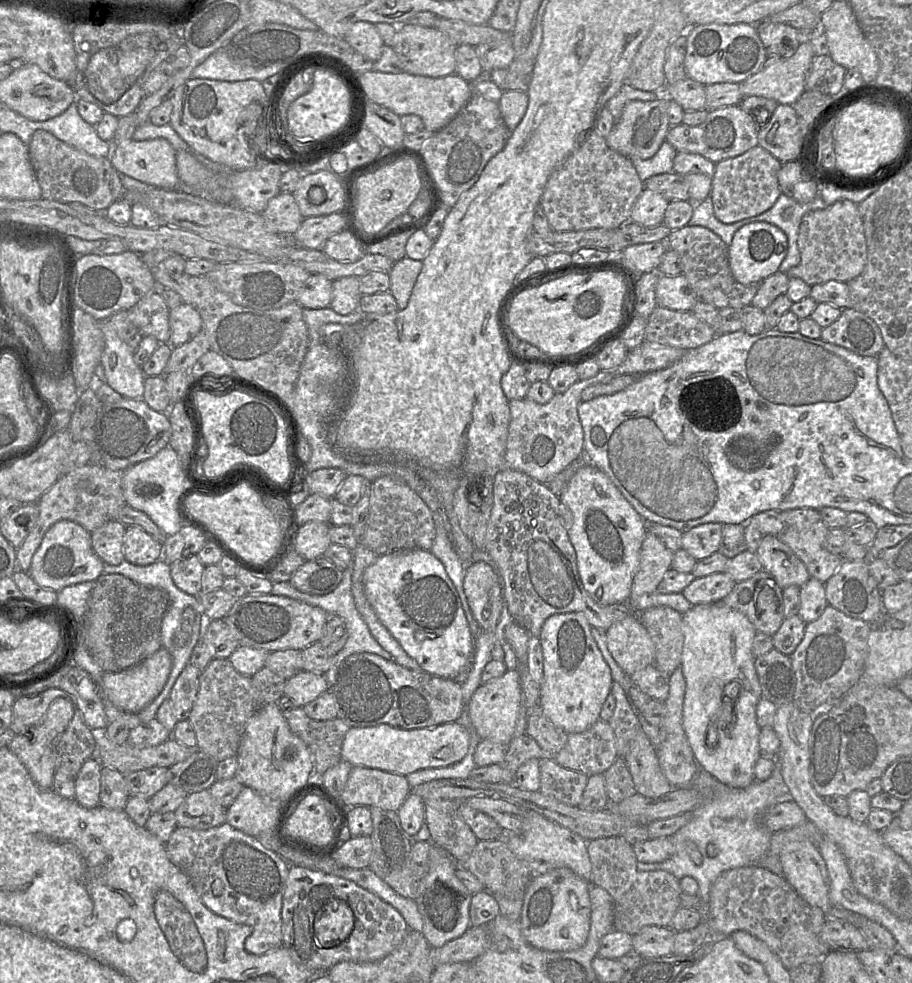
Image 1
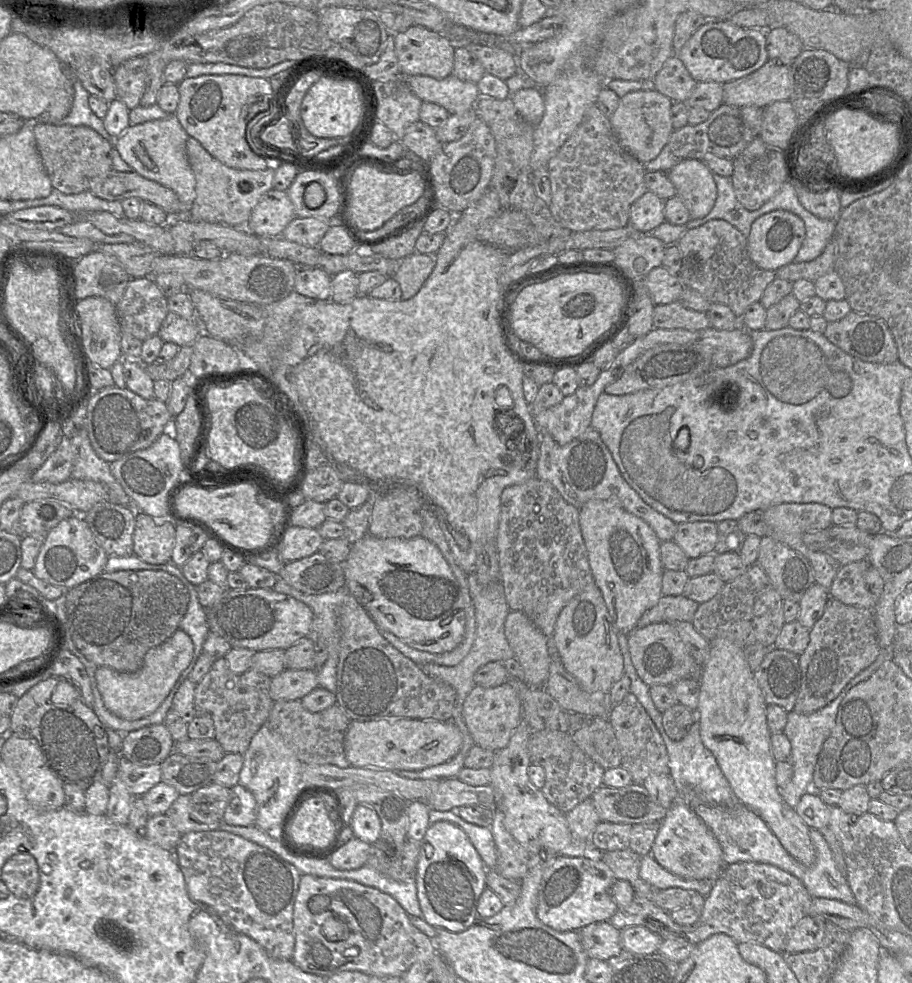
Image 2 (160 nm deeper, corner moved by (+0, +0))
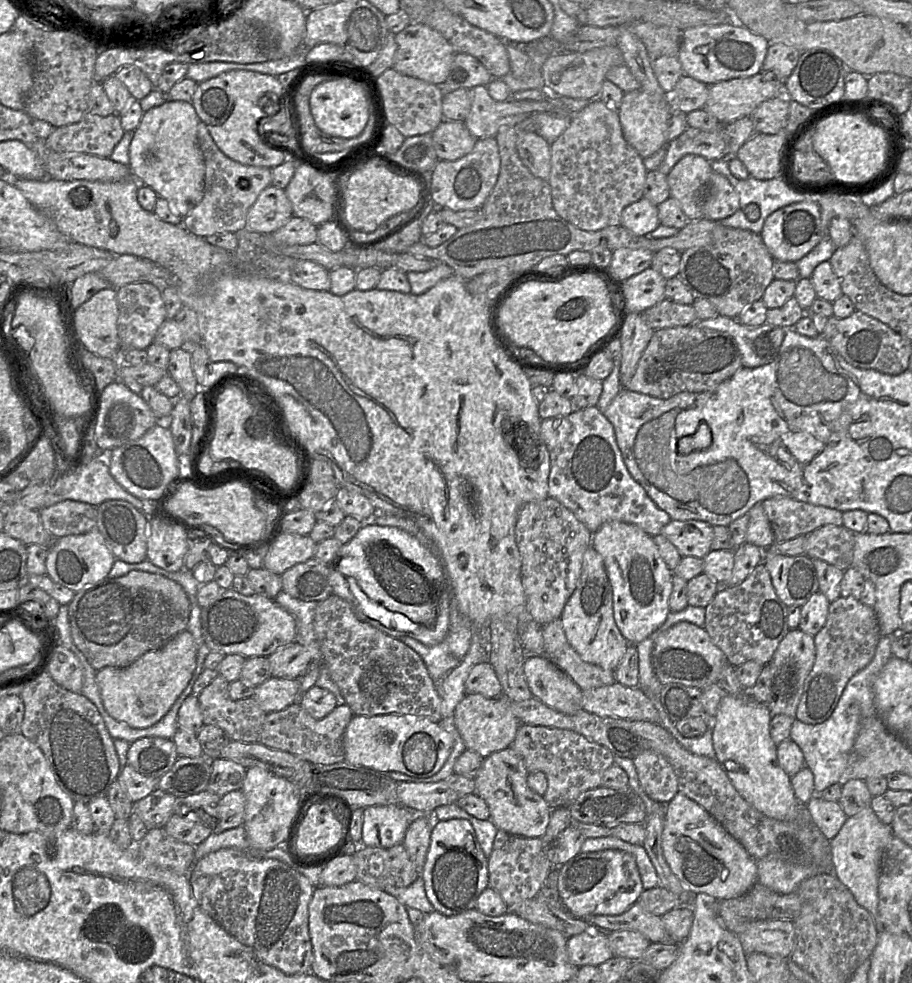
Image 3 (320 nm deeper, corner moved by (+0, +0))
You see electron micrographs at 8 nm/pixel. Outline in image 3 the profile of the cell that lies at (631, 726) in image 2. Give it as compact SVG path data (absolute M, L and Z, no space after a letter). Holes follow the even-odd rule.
M646 750L633 758L633 763L640 785L652 800L667 804L677 794L677 776L663 756Z

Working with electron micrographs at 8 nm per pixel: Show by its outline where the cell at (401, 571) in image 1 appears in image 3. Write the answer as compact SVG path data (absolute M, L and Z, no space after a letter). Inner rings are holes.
M365 521L330 565L332 594L345 600L363 622L391 637L406 636L434 646L449 632L451 593L443 564L415 536Z

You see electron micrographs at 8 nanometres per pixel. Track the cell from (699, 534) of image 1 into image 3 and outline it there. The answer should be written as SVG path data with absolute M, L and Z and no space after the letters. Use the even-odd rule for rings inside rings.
M671 520L660 535L676 547L681 557L703 559L711 551L714 530L712 525L702 520Z

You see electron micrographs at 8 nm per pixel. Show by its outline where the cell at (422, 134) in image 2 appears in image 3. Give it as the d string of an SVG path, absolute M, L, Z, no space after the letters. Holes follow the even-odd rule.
M443 120L431 133L439 160L454 161L470 153L477 141L464 122Z

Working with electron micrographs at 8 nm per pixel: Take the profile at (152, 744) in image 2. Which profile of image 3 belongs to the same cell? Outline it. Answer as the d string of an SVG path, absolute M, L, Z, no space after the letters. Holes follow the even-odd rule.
M143 737L130 743L127 764L140 774L159 780L171 769L178 757L172 739Z

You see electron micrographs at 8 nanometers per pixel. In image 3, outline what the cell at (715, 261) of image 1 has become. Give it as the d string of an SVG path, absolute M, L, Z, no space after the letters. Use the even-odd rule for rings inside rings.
M728 227L726 242L683 251L677 277L696 299L710 302L719 315L737 318L748 305L762 299L766 288L774 280L774 261L760 234Z

